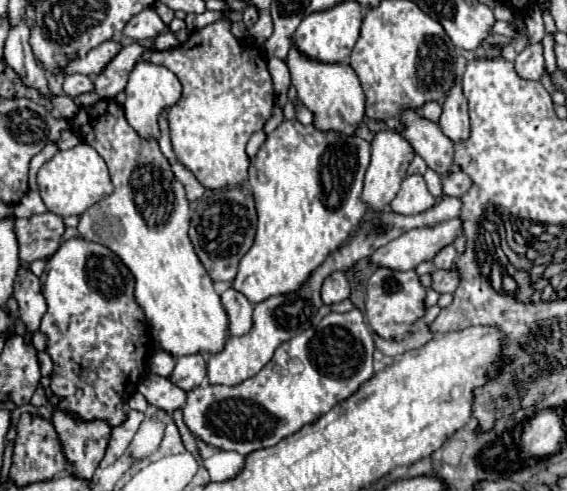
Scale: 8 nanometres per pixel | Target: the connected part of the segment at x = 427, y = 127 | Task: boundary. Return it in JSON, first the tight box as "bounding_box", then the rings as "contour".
{"bounding_box":[401,111,453,175],"contour":[[[407,111],[401,115],[401,121],[407,125],[403,137],[411,143],[417,155],[425,159],[425,163],[437,171],[439,175],[451,175],[453,165],[453,141],[443,135],[439,125],[421,119],[415,111]]]}

